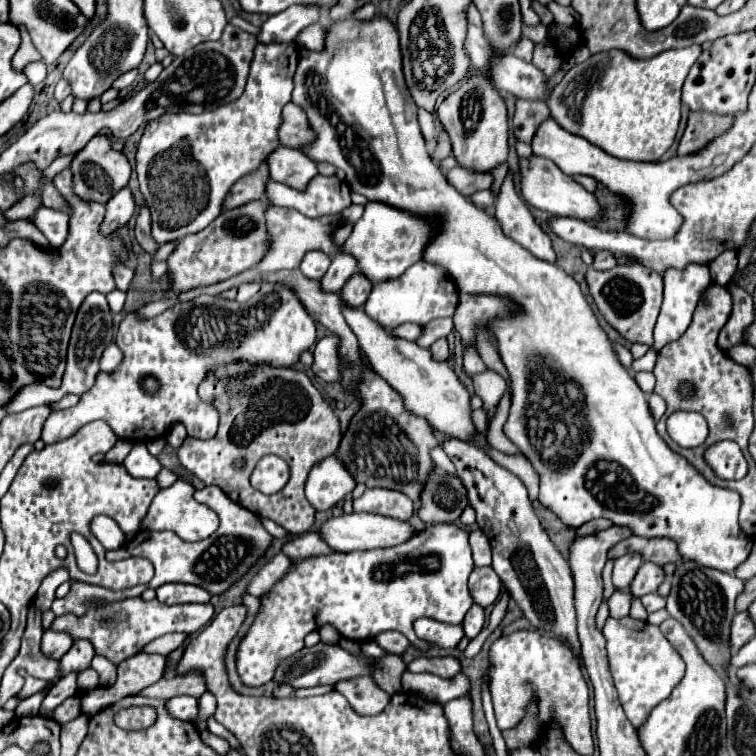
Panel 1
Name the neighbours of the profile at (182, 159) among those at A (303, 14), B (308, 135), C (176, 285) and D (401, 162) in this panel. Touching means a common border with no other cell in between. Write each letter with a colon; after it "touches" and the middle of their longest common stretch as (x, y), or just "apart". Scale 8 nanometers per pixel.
A: touches (276, 41)
B: touches (281, 122)
C: touches (201, 230)
D: touches (294, 73)

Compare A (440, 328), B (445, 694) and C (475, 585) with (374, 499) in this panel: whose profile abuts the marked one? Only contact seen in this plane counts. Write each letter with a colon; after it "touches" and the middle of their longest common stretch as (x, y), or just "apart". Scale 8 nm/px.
A: apart
B: apart
C: apart

